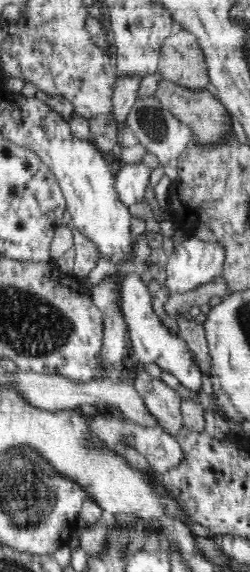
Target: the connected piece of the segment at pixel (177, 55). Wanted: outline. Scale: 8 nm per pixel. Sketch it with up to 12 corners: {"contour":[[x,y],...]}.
{"contour":[[183,28],[166,37],[157,71],[188,89],[210,85],[204,52]]}

